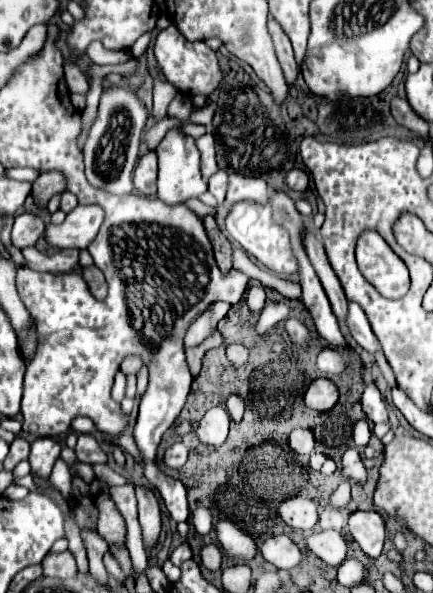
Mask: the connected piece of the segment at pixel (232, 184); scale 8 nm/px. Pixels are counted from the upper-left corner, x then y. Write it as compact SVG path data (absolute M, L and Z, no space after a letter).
M232 174L228 182L228 194L226 202L236 204L240 200L254 200L260 204L266 204L270 200L268 186L262 178L252 178L252 176L242 176L242 174Z

